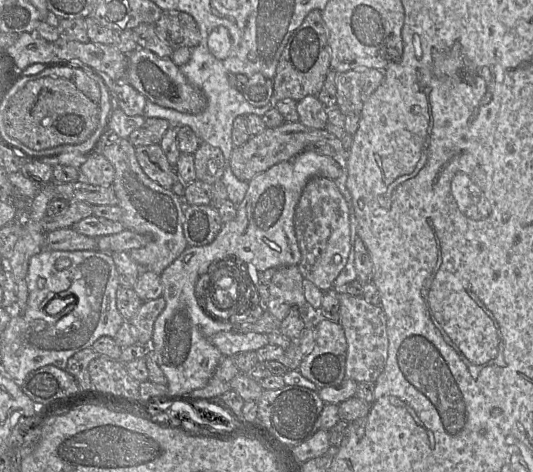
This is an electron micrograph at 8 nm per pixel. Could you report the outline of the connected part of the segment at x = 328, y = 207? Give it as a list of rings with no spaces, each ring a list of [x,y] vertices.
[[[314,177],[307,182],[296,207],[294,227],[301,251],[297,265],[301,275],[322,291],[332,289],[351,249],[349,209],[334,180]]]

